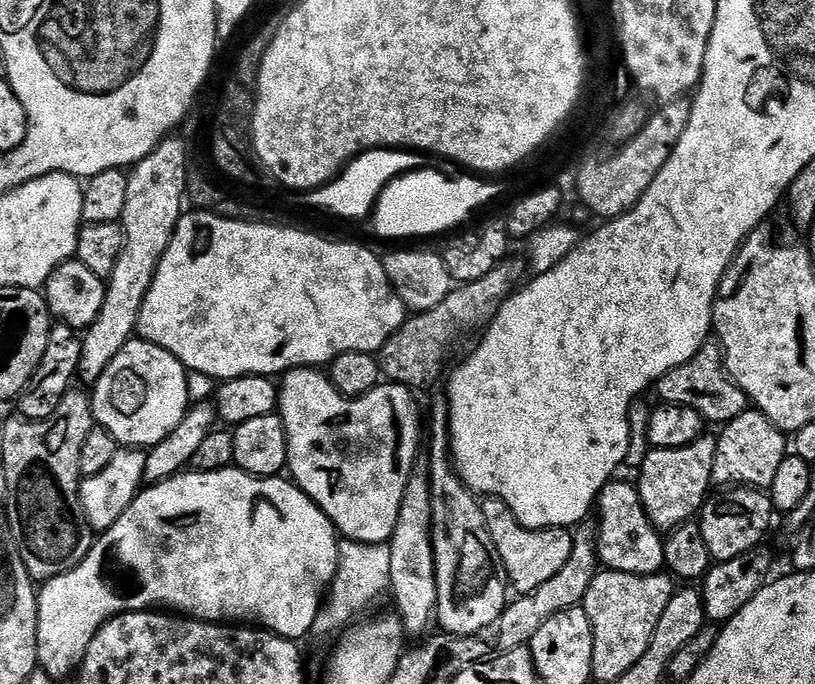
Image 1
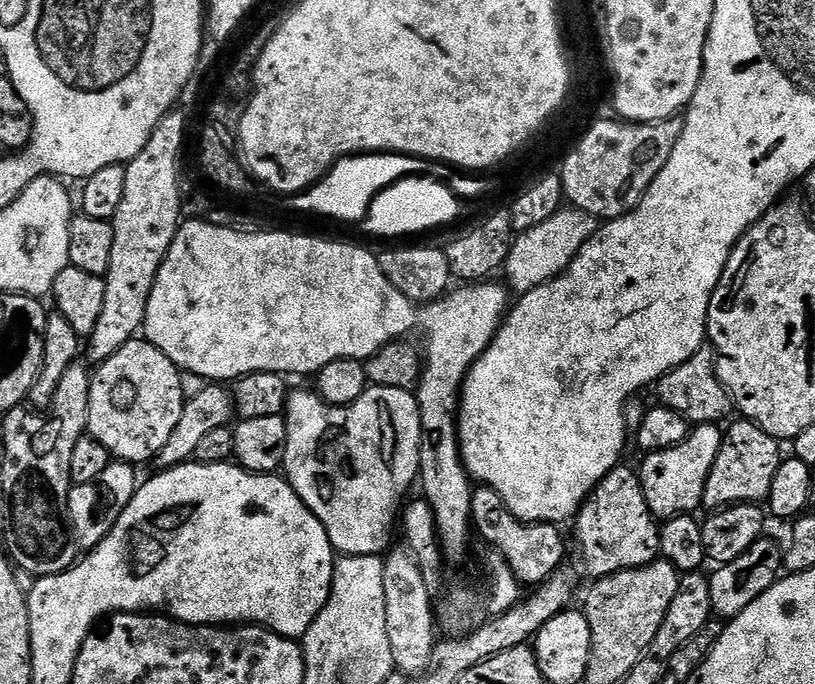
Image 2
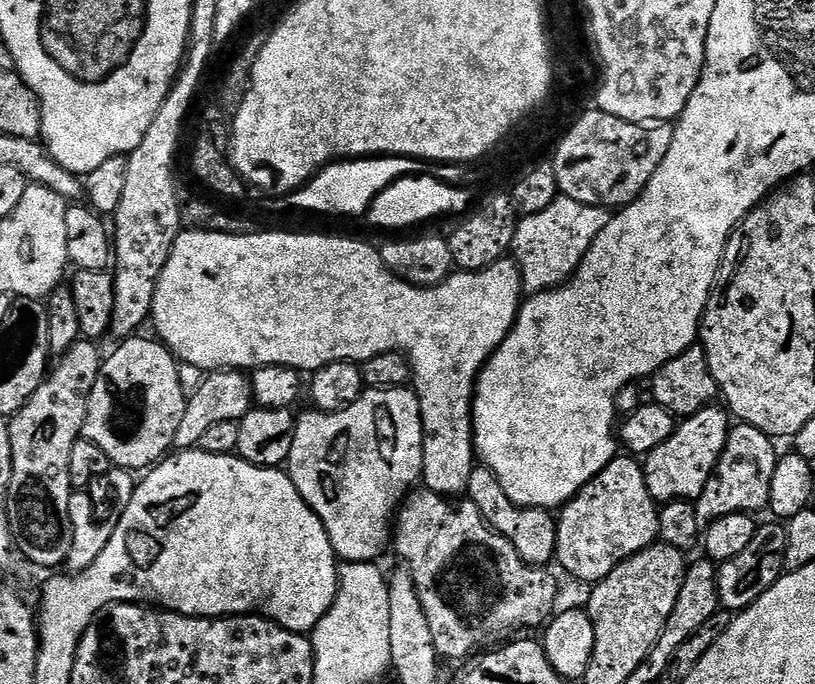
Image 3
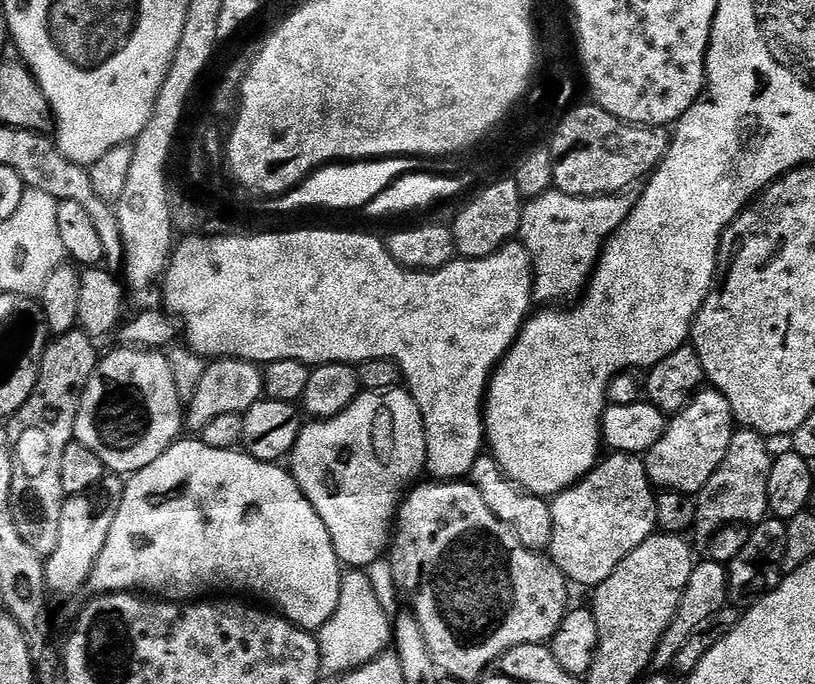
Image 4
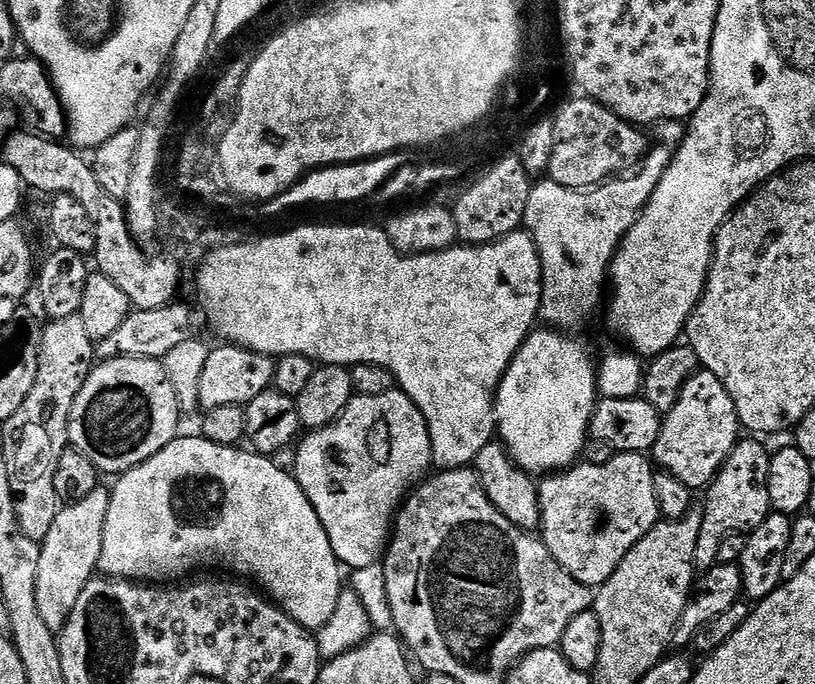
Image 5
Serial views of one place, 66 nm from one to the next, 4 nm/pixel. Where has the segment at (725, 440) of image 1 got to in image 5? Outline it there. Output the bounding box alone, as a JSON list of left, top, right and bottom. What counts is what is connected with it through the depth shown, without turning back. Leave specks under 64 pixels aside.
[694,438,772,569]

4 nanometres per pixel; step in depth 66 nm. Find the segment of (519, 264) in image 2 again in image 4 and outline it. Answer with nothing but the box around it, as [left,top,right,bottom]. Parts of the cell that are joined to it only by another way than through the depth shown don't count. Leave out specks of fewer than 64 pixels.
[518,190,633,306]

